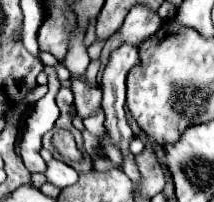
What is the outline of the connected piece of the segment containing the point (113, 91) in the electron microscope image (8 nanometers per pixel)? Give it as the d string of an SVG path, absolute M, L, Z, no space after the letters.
M121 44L117 50L111 52L111 58L105 66L105 72L103 72L103 110L105 110L105 128L111 136L111 140L115 142L115 146L123 152L123 164L121 164L121 170L131 178L133 184L139 184L141 176L139 176L139 170L137 170L137 164L135 164L135 154L129 150L131 146L131 140L135 138L129 124L127 124L126 118L126 80L127 72L139 62L139 54L137 54L137 48L135 46L129 46L129 44Z

